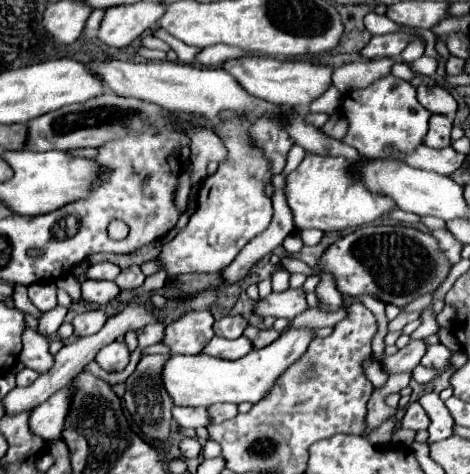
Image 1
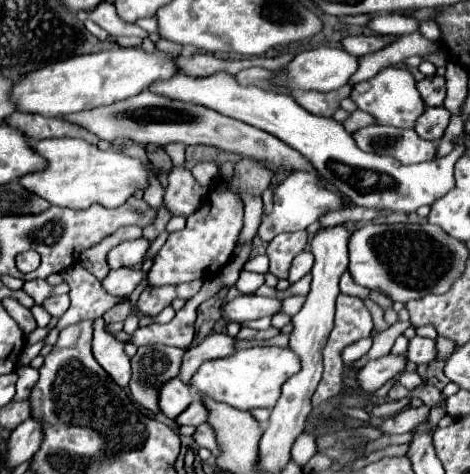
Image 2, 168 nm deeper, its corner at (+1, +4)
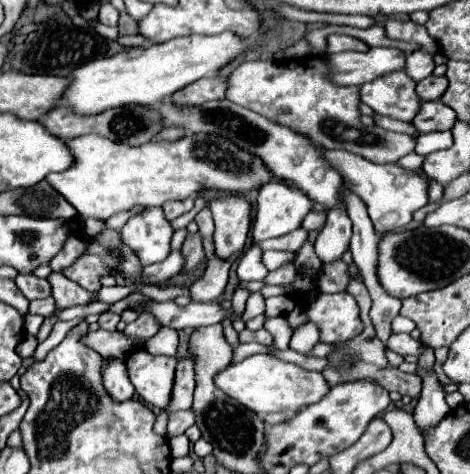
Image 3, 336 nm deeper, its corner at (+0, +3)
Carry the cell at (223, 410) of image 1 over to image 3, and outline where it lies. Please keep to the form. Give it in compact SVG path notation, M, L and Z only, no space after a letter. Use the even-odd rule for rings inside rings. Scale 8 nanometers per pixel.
M192 409L182 411L182 413L172 413L172 417L168 419L168 427L166 427L166 437L176 437L182 435L190 425L194 425L194 413Z

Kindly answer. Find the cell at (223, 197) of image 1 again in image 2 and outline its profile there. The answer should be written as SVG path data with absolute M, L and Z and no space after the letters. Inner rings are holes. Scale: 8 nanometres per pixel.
M217 186L213 188L209 194L207 194L207 200L203 202L203 206L199 208L199 212L195 212L193 216L187 218L187 226L179 232L173 232L169 234L167 242L163 244L163 248L159 250L159 254L155 256L155 262L149 270L149 286L163 286L163 284L181 284L181 282L191 282L191 280L197 280L203 276L215 276L221 272L221 268L233 258L233 250L235 250L235 244L239 240L239 234L243 230L243 200L227 190L225 186Z

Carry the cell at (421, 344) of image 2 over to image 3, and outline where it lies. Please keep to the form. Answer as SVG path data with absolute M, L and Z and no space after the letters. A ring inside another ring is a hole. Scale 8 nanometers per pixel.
M392 333L386 341L386 349L406 357L406 355L420 355L420 341L412 339L408 333Z

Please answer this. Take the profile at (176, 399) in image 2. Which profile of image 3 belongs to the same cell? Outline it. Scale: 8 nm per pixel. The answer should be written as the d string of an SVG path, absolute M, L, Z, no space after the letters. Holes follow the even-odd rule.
M132 349L124 359L128 377L136 387L136 393L146 401L160 409L168 405L172 385L174 385L174 369L176 357L168 355L152 355L146 349Z

